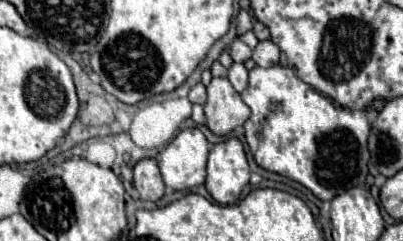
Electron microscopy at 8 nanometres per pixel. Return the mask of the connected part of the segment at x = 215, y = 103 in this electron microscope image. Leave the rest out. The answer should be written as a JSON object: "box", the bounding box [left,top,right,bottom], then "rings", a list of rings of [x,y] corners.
{"box":[205,78,249,136],"rings":[[[213,78],[207,86],[205,116],[207,128],[217,136],[225,136],[233,128],[245,124],[249,118],[249,106],[241,100],[239,92],[235,92],[227,78]]]}

